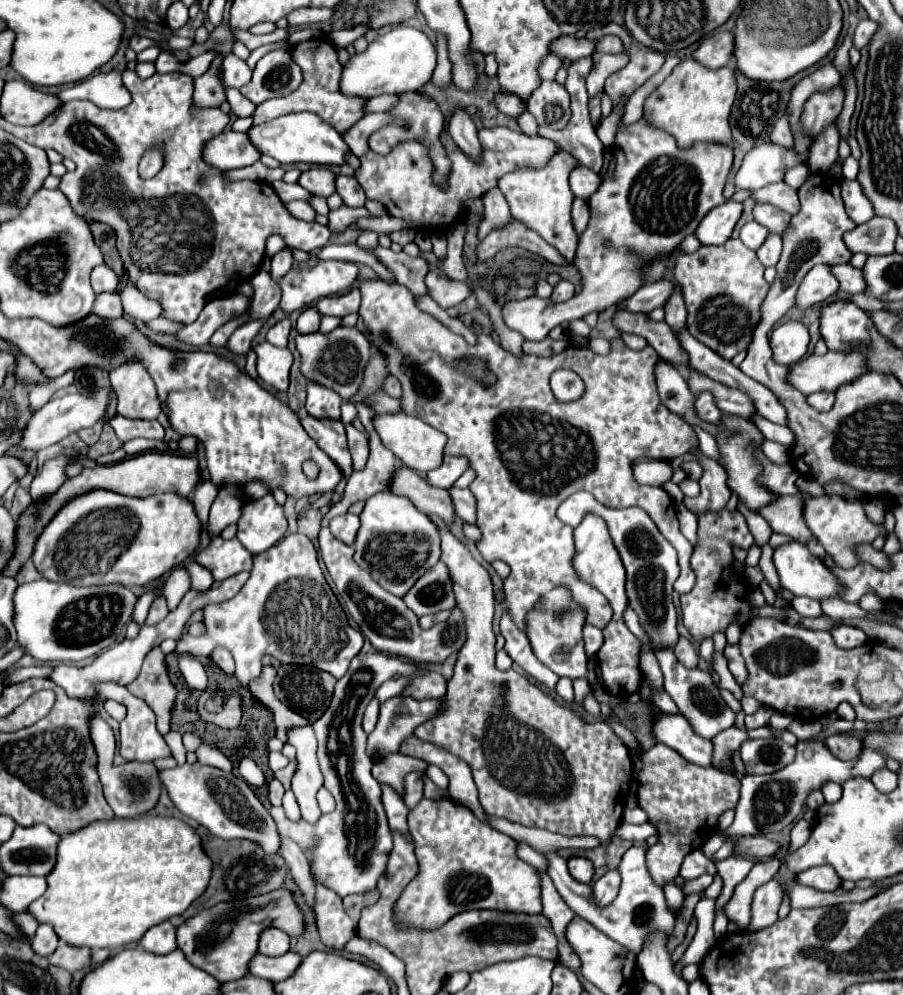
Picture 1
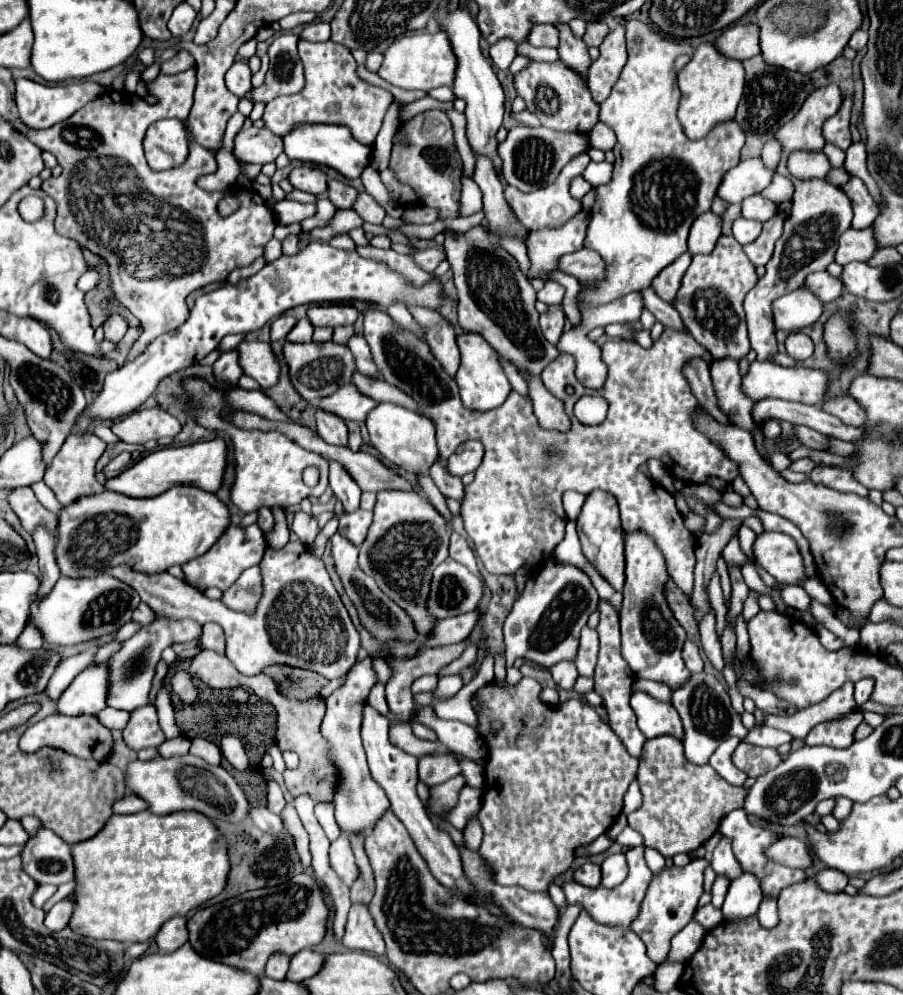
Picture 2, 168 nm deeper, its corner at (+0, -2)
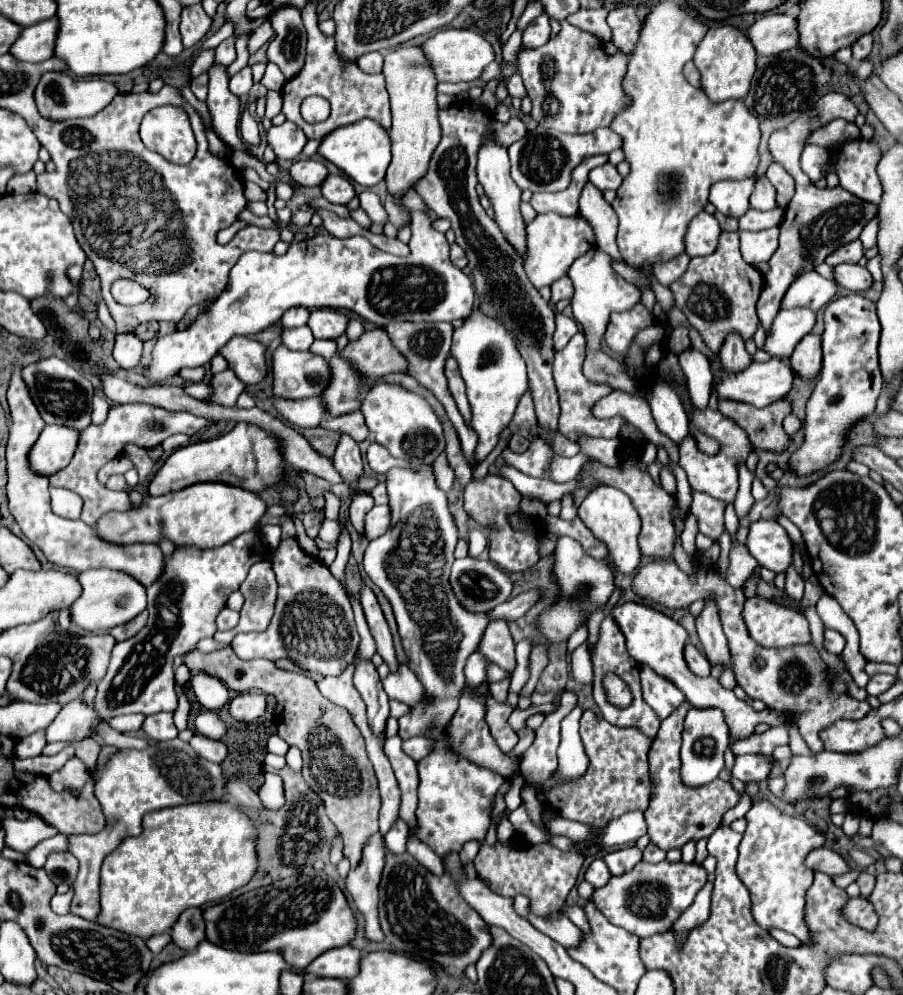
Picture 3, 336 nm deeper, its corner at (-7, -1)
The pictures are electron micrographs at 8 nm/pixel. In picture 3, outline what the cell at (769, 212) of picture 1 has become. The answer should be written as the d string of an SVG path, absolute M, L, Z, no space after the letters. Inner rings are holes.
M760 177L756 183L756 189L750 197L750 207L758 211L772 211L776 207L776 189L766 177Z

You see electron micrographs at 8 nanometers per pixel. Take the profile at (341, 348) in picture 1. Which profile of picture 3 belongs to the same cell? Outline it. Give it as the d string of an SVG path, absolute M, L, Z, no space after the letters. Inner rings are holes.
M280 345L272 357L274 393L282 399L322 395L330 383L330 365L310 351L290 351Z

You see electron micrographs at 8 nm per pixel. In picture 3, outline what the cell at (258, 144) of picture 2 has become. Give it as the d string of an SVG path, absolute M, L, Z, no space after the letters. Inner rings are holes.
M282 123L280 127L270 127L266 131L266 143L276 153L276 159L296 159L306 145L306 137L294 123Z

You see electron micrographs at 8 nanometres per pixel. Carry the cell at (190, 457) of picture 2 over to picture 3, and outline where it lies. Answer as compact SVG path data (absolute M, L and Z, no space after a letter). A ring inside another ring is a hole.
M238 423L230 433L218 439L198 441L176 449L154 473L146 491L148 495L166 495L170 491L178 491L200 481L220 481L248 491L260 491L266 485L276 483L282 471L284 467L282 455L278 451L278 439L274 439L272 435L254 425Z

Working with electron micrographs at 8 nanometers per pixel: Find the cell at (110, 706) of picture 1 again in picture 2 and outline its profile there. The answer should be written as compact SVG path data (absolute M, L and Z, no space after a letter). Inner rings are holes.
M103 708L97 714L97 718L109 730L123 730L127 726L127 722L129 722L129 712L115 710L115 708Z

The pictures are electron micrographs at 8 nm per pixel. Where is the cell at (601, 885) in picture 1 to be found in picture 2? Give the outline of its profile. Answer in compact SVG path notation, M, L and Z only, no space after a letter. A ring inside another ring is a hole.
M609 854L601 864L601 886L615 888L627 878L627 860L625 854Z

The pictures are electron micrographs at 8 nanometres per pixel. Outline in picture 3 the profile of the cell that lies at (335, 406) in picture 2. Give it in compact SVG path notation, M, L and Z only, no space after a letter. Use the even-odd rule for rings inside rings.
M308 397L308 399L276 399L276 409L284 419L288 419L296 427L316 427L320 421L328 417L328 409L324 407L324 399Z

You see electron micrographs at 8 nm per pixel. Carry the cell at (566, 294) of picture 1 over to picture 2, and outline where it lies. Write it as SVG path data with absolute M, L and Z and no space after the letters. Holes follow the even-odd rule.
M555 280L545 282L545 288L543 288L541 292L537 292L537 298L539 298L541 302L549 304L549 306L557 306L557 304L561 304L563 296L565 296L565 288L563 288L561 284L557 284Z

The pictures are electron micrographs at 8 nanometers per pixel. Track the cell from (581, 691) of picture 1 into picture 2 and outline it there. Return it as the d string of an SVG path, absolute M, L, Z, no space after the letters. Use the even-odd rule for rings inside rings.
M585 626L583 632L581 632L579 652L577 652L577 660L575 660L575 666L577 666L581 676L593 676L593 668L595 668L595 662L597 662L597 652L599 652L597 630Z

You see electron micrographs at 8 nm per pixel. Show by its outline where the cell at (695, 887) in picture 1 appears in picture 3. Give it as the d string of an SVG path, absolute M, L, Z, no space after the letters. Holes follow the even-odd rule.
M640 861L632 871L612 877L602 889L594 891L596 907L608 917L610 923L630 929L640 937L670 931L674 921L694 903L698 891L706 885L706 871L696 863L644 863Z

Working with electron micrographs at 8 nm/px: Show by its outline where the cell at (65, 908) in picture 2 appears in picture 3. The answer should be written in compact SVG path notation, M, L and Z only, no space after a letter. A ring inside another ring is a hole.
M178 737L172 741L160 741L156 747L146 747L142 751L138 749L124 749L122 753L116 753L104 767L96 767L92 771L94 779L96 779L96 797L102 803L104 815L108 819L108 825L104 831L100 831L98 835L68 835L68 849L70 853L80 861L80 873L76 877L76 883L72 885L74 889L74 899L70 903L70 913L94 921L98 911L100 911L100 903L98 903L98 881L100 881L100 865L104 861L104 857L108 853L112 853L118 843L128 837L128 835L138 835L138 825L142 823L142 817L146 813L158 811L158 809L166 809L166 807L176 807L176 805L184 805L184 803L204 803L204 801L222 801L226 799L226 777L222 773L222 767L196 755L196 751L180 741Z

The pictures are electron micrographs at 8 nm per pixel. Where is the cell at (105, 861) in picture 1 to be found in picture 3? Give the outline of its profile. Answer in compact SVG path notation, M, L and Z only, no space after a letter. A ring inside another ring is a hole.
M230 801L194 803L160 809L144 817L142 829L144 831L138 837L122 839L120 847L112 851L112 855L108 855L102 863L100 915L98 915L100 925L142 939L166 933L172 929L182 911L220 901L238 887L246 885L256 871L256 851L254 851L256 827Z

